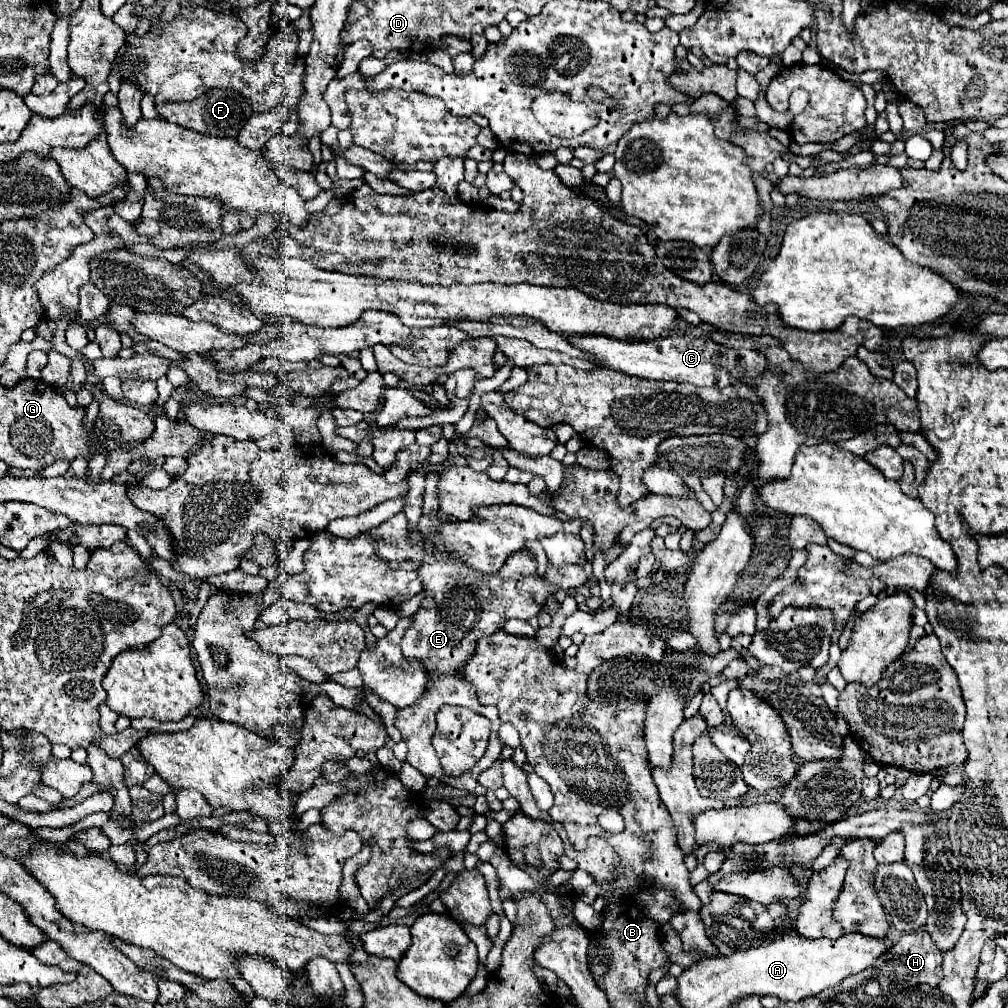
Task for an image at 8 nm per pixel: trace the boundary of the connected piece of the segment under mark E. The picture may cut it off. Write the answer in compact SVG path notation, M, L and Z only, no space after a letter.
M522 548L520 554L512 554L496 574L476 574L476 570L468 570L466 566L460 566L460 562L424 562L424 566L420 568L420 578L424 582L426 598L422 600L418 612L412 616L412 624L406 628L400 648L404 658L418 660L424 664L426 672L430 674L430 682L420 702L396 712L396 728L402 732L402 740L408 746L406 760L416 770L420 770L426 778L438 776L448 784L456 784L456 788L474 790L474 786L478 784L476 778L480 776L480 772L490 768L502 752L502 742L498 738L498 728L502 722L494 720L490 746L486 754L478 760L478 764L460 778L448 778L440 774L444 770L440 766L436 750L430 744L432 734L436 730L436 718L434 718L436 712L444 704L466 706L480 712L476 688L462 674L464 664L474 656L476 642L482 636L490 636L498 632L506 624L506 612L508 612L508 620L510 618L528 620L538 614L538 606L540 610L544 608L546 598L550 594L558 590L566 592L570 588L586 584L586 574L580 564L570 564L562 568L554 568L552 564L548 564L546 572L540 576L534 554L528 548Z

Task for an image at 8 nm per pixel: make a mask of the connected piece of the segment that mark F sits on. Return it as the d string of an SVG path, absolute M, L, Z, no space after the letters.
M210 88L204 94L200 94L192 102L164 102L156 104L156 112L174 124L180 124L184 128L192 128L200 134L210 136L222 136L222 138L236 138L244 122L252 116L252 108L244 96L240 96L236 90L228 88Z

